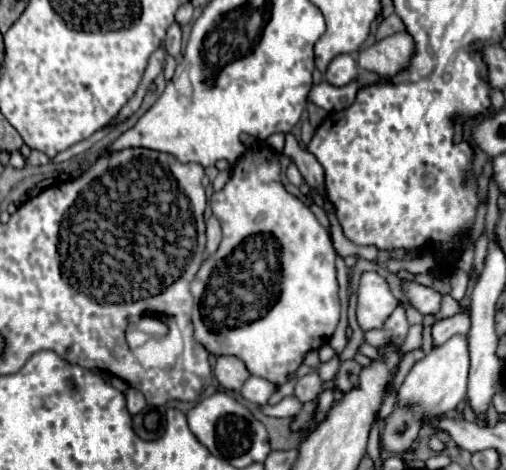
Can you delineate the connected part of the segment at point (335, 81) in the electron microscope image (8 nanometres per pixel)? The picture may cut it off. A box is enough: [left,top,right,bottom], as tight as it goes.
[324,55,358,87]

